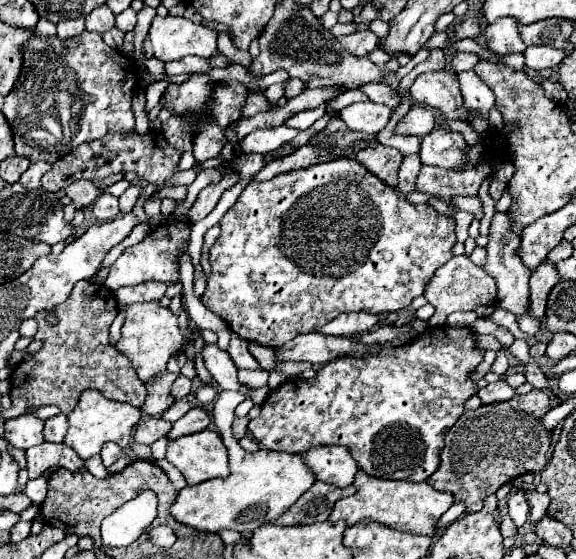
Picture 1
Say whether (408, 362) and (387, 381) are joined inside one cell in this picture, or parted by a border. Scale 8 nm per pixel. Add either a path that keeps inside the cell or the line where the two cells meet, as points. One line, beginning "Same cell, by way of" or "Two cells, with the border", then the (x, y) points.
Same cell, by way of (404, 380)

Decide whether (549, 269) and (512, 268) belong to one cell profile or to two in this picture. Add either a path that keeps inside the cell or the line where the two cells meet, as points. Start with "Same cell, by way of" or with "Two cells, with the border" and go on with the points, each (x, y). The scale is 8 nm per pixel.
Two cells, with the border (531, 273), (529, 279), (529, 315), (532, 315), (534, 318), (537, 318), (541, 322)

